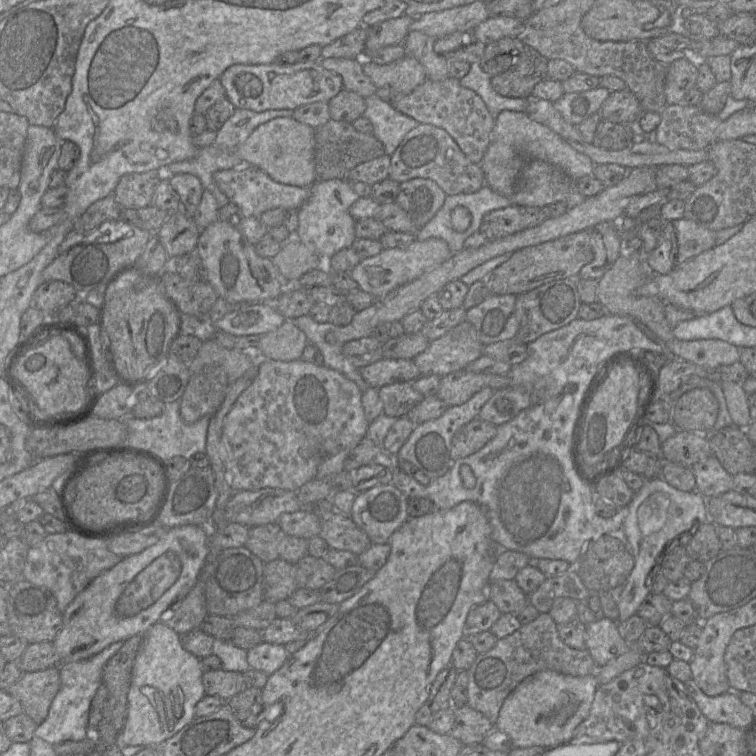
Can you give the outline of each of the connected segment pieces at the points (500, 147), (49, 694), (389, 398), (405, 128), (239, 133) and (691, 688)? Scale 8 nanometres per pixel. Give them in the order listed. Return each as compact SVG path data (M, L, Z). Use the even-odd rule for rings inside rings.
M501 111L495 116L490 143L480 164L485 185L503 196L510 197L522 169L522 160L518 155L547 162L575 181L593 175L595 166L588 156L573 149L558 134L532 120L525 112Z
M55 666L23 673L6 691L20 702L23 712L39 725L47 717L60 687L60 667Z
M400 382L379 388L379 397L383 402L383 414L398 419L406 417L424 396L416 391L412 382Z
M376 95L366 97L365 103L363 117L372 123L372 134L384 145L385 154L391 157L405 135L417 127L419 122Z
M236 108L233 115L217 131L216 139L212 145L200 148L198 154L190 160L172 163L156 171L162 171L163 176L167 177L168 179L177 174L192 174L196 176L201 181L203 188L210 191L214 195L215 199L217 200L218 207L223 207L230 203L230 201L228 197L220 191L214 182L214 173L220 170L238 169L243 167L245 164L238 157L237 151L248 139L251 133L263 123L278 117L292 117L293 113L294 110L291 109L255 112L249 109Z
M693 679L684 685L710 723L727 723L732 727L743 729L754 718L752 710L742 703L738 693L734 691L718 696L707 696Z

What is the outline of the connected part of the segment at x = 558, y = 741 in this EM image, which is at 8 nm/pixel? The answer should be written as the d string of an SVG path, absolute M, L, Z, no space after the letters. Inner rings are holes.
M540 671L524 679L505 698L494 729L507 734L512 747L552 748L564 744L588 716L598 685L595 674L573 677Z

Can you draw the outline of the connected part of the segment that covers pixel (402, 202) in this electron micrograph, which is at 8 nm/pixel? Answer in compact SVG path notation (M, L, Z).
M415 178L400 183L395 203L408 213L420 229L434 218L446 197L445 192L433 180Z

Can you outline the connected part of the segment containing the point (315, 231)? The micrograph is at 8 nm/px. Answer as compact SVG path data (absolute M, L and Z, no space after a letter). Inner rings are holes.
M346 179L315 182L310 186L308 200L298 209L299 226L295 235L291 236L307 246L313 246L324 261L330 259L338 251L351 247L356 240L356 221L349 209L359 198Z

